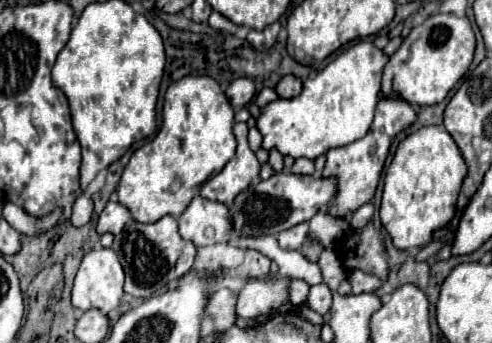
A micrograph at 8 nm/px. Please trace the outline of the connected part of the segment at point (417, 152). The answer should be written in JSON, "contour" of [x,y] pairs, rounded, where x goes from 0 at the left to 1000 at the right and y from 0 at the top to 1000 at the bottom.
{"contour":[[[900,367],[856,373],[807,426],[803,461],[783,507],[774,583],[774,647],[791,676],[803,723],[864,723],[880,700],[880,682],[921,641],[929,571],[945,513],[949,472]]]}

